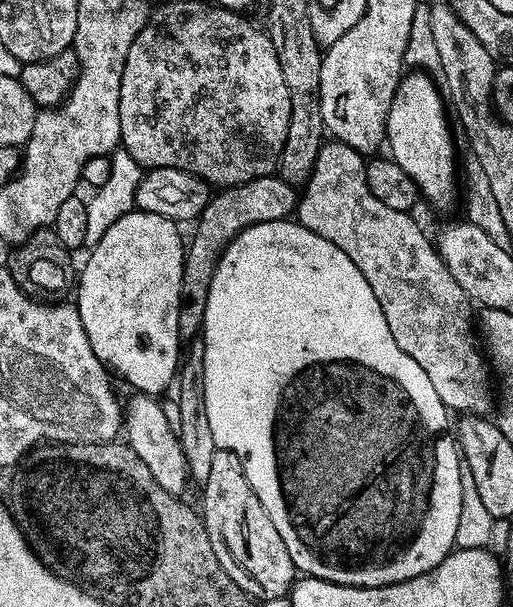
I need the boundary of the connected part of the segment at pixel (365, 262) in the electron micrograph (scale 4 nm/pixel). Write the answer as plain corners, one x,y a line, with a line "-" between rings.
402,211
401,219
305,219
302,226
319,233
355,261
381,302
391,337
407,357
419,361
419,369
431,377
446,409
465,411
461,413
469,417
488,416
495,407
495,387
489,384
486,356
475,342
474,304
451,277
434,240
425,236
413,217

